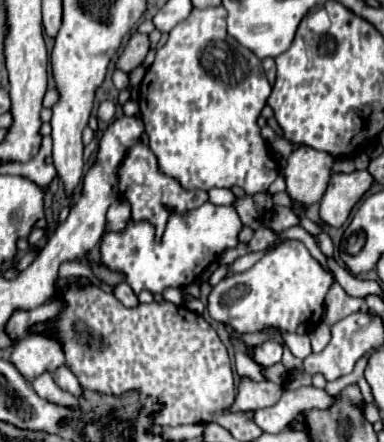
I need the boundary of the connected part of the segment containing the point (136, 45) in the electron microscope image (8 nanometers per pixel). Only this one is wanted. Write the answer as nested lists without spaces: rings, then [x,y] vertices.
[[[133,33],[129,37],[123,53],[119,55],[115,67],[127,73],[127,71],[131,71],[131,69],[135,69],[137,65],[143,63],[147,51],[149,51],[149,37],[143,35],[143,33]]]

